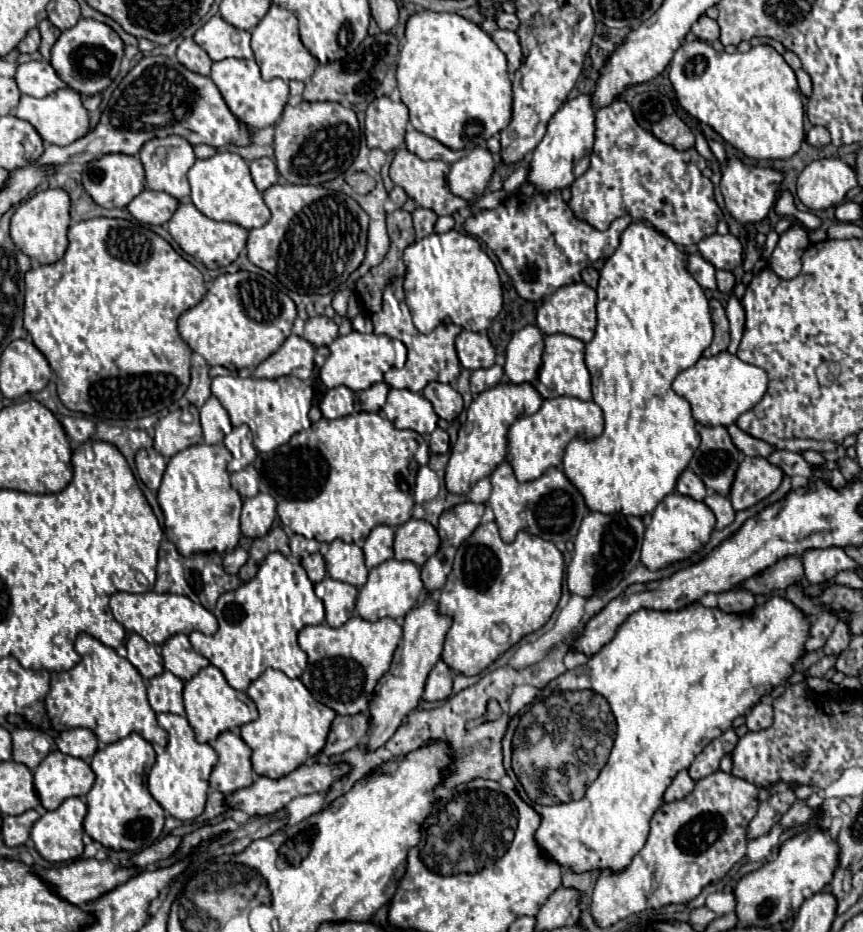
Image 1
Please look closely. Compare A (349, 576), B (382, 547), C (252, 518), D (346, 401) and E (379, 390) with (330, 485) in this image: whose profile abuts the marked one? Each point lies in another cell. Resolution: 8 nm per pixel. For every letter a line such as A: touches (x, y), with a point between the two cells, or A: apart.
A: touches (344, 541)
B: touches (373, 528)
C: touches (273, 499)
D: touches (338, 417)
E: touches (363, 411)

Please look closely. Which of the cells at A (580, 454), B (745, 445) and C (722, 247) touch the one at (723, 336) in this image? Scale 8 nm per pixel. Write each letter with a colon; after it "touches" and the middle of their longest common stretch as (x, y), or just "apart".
A: touches (712, 328)
B: apart
C: apart

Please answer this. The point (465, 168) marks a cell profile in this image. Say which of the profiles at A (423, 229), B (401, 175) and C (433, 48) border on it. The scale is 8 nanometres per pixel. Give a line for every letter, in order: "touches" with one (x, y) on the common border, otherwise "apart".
A: apart
B: touches (451, 190)
C: touches (475, 147)

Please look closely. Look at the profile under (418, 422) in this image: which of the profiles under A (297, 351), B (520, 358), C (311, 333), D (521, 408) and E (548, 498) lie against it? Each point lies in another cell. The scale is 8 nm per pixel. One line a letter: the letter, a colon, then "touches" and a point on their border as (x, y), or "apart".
A: apart
B: apart
C: apart
D: apart
E: apart

